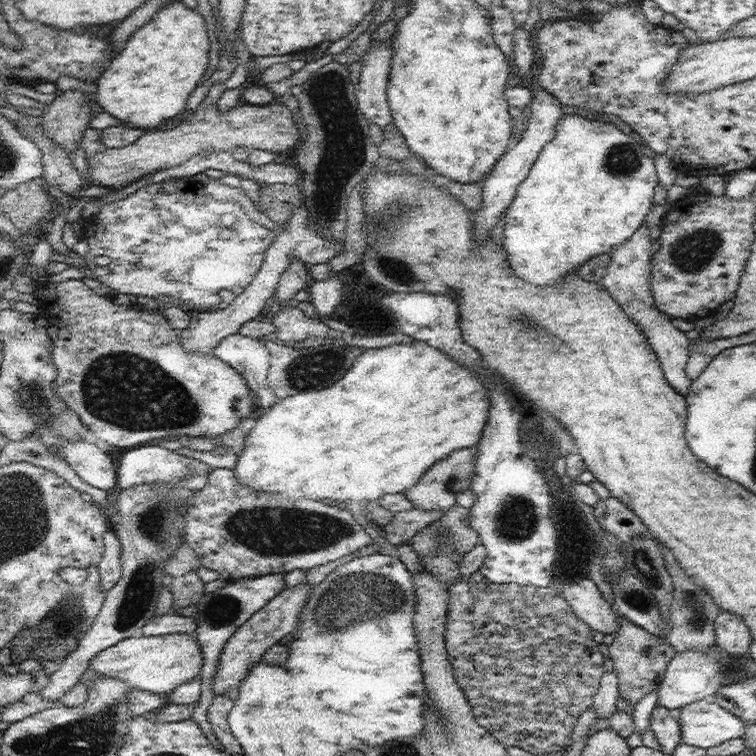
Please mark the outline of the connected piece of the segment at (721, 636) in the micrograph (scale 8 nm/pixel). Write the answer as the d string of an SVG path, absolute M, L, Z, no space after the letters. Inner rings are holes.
M720 611L715 626L715 646L731 655L745 655L749 651L752 635L748 626L730 611Z

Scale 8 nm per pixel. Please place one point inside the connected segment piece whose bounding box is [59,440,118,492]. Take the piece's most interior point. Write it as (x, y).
(95, 467)

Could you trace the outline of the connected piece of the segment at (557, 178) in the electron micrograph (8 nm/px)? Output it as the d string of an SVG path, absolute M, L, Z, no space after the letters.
M565 114L558 123L555 137L544 145L507 208L501 244L515 276L536 286L552 286L567 274L575 273L590 258L610 254L613 246L624 244L635 234L652 208L654 188L658 184L654 159L646 156L643 148L610 123Z

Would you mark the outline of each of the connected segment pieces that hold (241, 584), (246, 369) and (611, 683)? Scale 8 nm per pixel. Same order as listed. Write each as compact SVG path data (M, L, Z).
M283 573L266 574L258 577L236 578L228 580L225 587L212 593L205 593L203 597L197 602L197 613L194 618L197 620L196 631L194 631L195 638L201 645L203 650L203 665L200 671L200 698L198 699L198 706L194 708L194 712L190 719L194 720L198 727L202 729L208 741L218 751L225 751L224 746L218 740L217 736L210 726L207 719L207 710L212 704L216 696L213 687L213 678L217 673L219 667L219 656L221 650L224 648L226 642L232 637L232 634L240 628L255 612L258 612L265 604L268 604L277 594L280 594L284 587Z
M234 333L217 344L214 354L246 380L249 390L260 399L259 412L276 403L277 395L268 381L271 356L262 341Z
M605 672L602 675L599 689L593 698L593 706L597 712L597 722L591 727L591 732L594 734L597 729L605 725L605 722L610 718L611 714L617 710L616 701L619 697L619 678L613 672Z

